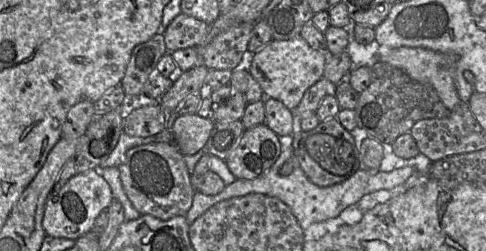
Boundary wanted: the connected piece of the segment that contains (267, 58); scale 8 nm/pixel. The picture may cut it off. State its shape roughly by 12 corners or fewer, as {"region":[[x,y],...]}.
{"region":[[302,37],[254,53],[265,98],[295,110],[324,76],[328,52]]}

